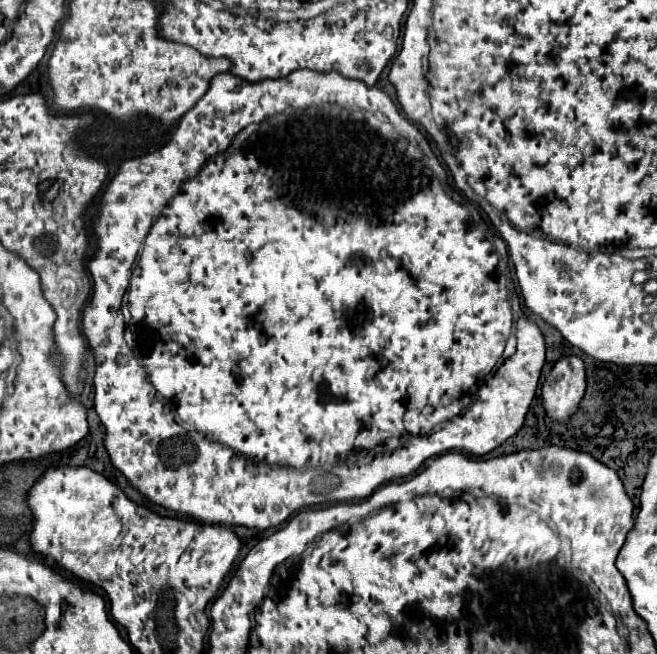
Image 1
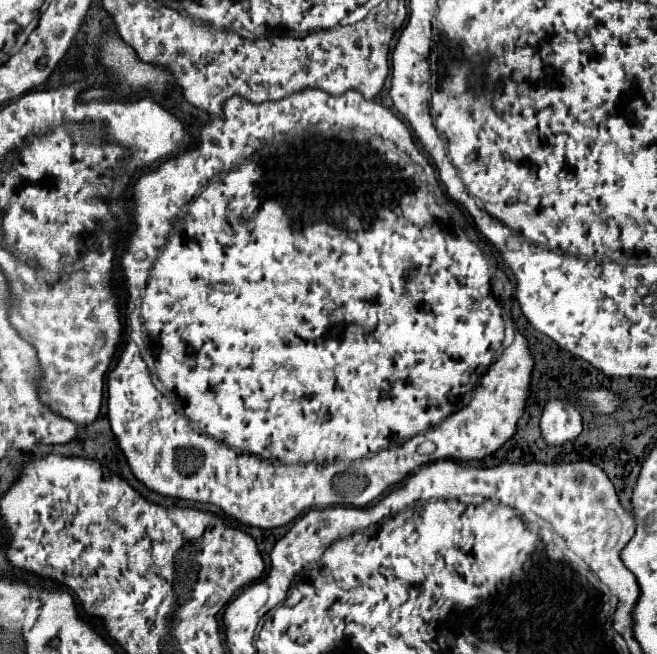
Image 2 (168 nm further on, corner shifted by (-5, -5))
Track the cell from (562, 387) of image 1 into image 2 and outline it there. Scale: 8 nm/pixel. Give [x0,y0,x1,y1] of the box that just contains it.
[541,398,581,446]

